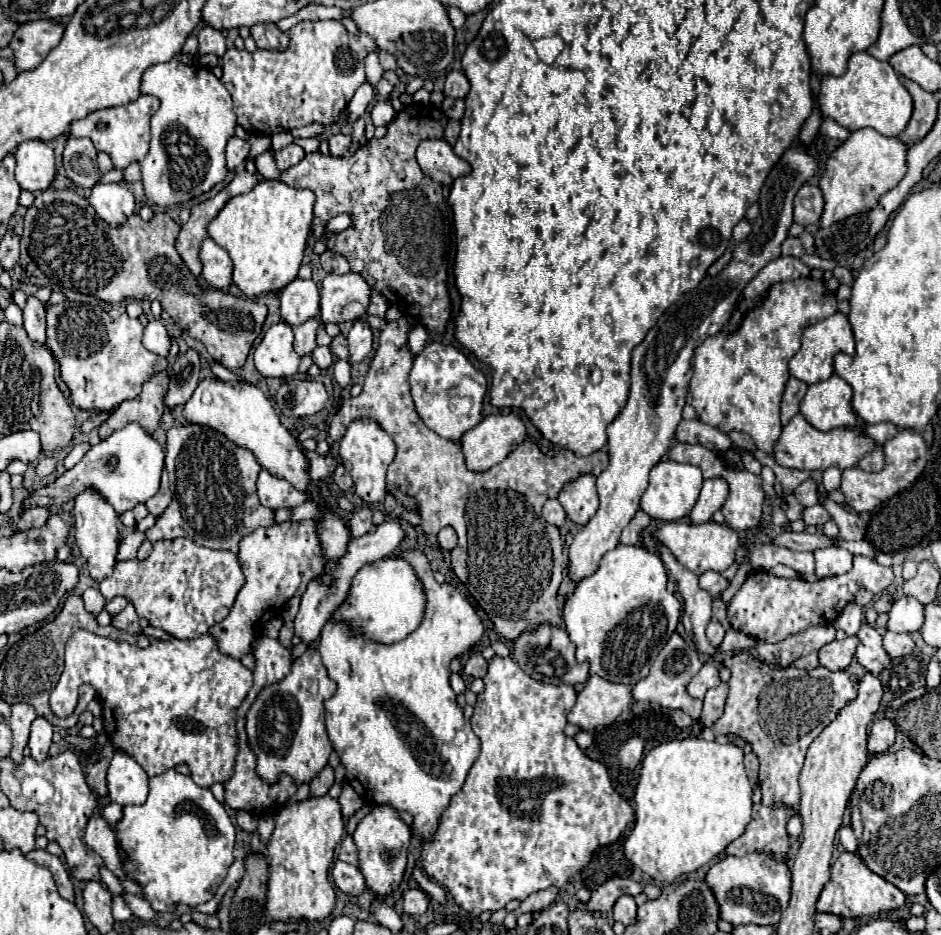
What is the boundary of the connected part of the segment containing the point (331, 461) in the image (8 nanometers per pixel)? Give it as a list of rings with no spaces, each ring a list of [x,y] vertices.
[[[304,451],[304,455],[310,461],[308,463],[308,475],[310,475],[312,483],[316,483],[318,479],[328,479],[334,473],[334,469],[340,465],[338,457],[334,457],[332,453],[320,455],[314,451]]]

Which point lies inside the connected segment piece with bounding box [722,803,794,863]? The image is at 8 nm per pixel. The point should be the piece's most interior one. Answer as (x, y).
(767, 832)

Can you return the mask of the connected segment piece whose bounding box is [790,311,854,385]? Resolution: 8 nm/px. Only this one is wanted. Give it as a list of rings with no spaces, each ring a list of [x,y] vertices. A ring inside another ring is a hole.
[[[836,311],[834,315],[826,317],[824,321],[808,327],[804,333],[802,333],[802,347],[800,351],[790,359],[790,373],[812,385],[812,383],[818,383],[818,381],[824,381],[828,379],[832,373],[834,373],[834,355],[836,353],[854,353],[854,337],[852,337],[852,327],[850,327],[850,321],[844,313]]]

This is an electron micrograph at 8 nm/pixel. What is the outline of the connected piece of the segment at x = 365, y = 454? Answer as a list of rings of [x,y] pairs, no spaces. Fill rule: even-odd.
[[[352,421],[338,445],[340,461],[354,481],[354,491],[366,503],[382,503],[386,497],[386,469],[396,455],[396,445],[376,421]]]

